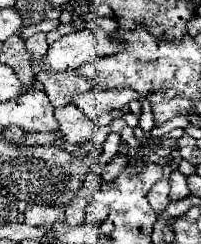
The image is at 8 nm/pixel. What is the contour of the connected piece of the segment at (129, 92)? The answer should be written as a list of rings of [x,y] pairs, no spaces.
[[[106,89],[106,91],[88,91],[84,95],[74,97],[74,105],[82,109],[92,121],[96,121],[100,115],[110,113],[114,109],[128,111],[130,101],[142,101],[144,95],[140,95],[134,89]]]

